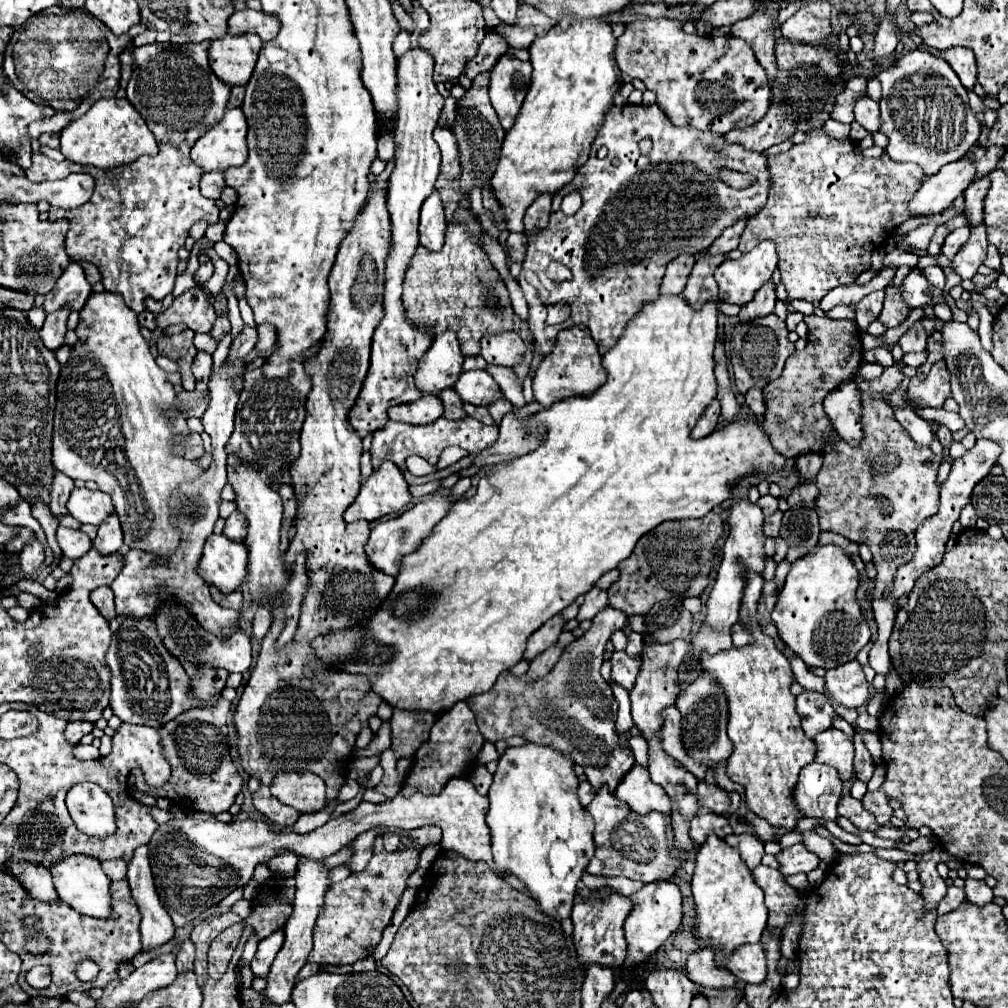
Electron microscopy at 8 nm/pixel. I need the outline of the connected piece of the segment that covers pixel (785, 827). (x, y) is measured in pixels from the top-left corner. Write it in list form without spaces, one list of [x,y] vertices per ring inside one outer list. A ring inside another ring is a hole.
[[[748,573],[740,617],[750,617],[752,623],[744,625],[752,631],[756,643],[746,647],[732,647],[716,655],[702,657],[702,669],[710,673],[724,689],[730,705],[728,737],[734,743],[732,755],[728,759],[728,777],[746,789],[748,809],[766,819],[778,837],[790,833],[798,821],[804,817],[792,799],[792,791],[798,783],[798,773],[804,765],[812,763],[816,757],[814,739],[804,735],[800,725],[800,715],[796,711],[796,697],[790,693],[794,681],[790,661],[776,649],[768,635],[760,633],[756,617],[756,605],[762,595],[764,579],[760,575]]]

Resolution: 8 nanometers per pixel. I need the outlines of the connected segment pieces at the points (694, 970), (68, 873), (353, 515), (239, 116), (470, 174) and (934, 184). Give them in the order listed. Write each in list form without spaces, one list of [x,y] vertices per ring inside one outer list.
[[[704,947],[698,953],[692,953],[686,963],[688,979],[702,987],[716,987],[716,989],[728,989],[738,987],[744,989],[744,981],[736,979],[728,969],[722,969],[714,961],[714,949]]]
[[[70,855],[66,859],[58,859],[50,865],[50,873],[58,891],[58,897],[70,903],[78,913],[90,917],[108,917],[112,911],[110,907],[110,879],[100,867],[98,859],[88,855]]]
[[[386,461],[378,471],[374,471],[366,479],[354,505],[346,509],[344,521],[346,523],[358,521],[358,519],[376,521],[384,515],[402,511],[410,501],[412,501],[412,495],[408,491],[408,483],[402,471],[396,465],[392,465],[392,461]]]
[[[238,107],[228,109],[222,121],[204,133],[192,147],[192,161],[204,171],[240,167],[246,157],[246,117]]]
[[[480,73],[474,81],[472,87],[466,91],[466,95],[458,101],[458,117],[454,123],[454,133],[458,137],[460,145],[460,155],[462,155],[462,177],[460,177],[460,187],[464,193],[468,193],[474,185],[474,181],[488,183],[490,177],[494,175],[494,169],[498,165],[498,155],[500,147],[504,141],[506,131],[502,129],[496,111],[490,105],[488,99],[488,73]]]
[[[962,157],[956,163],[944,165],[936,175],[932,175],[916,197],[910,201],[910,209],[914,215],[932,215],[940,213],[940,209],[946,209],[952,205],[952,201],[972,183],[976,175],[976,165],[970,157]]]

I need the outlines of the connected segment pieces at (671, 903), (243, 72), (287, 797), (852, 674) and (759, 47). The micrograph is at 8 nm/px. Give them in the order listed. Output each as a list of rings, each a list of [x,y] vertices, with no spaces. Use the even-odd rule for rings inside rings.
[[[654,881],[644,885],[640,891],[636,891],[632,897],[632,911],[626,917],[624,933],[628,941],[628,955],[626,955],[626,967],[636,967],[638,963],[646,961],[656,949],[674,933],[682,923],[682,895],[678,885],[672,881]]]
[[[226,35],[220,41],[212,41],[210,67],[216,73],[216,77],[220,77],[220,81],[228,87],[246,85],[254,71],[260,47],[260,37]]]
[[[278,773],[270,789],[278,801],[300,813],[316,813],[326,806],[326,785],[312,773]]]
[[[858,661],[846,663],[842,667],[826,671],[826,687],[832,693],[834,701],[850,709],[860,709],[872,697],[872,687],[866,681],[864,669]]]
[[[760,7],[752,17],[732,25],[732,37],[742,37],[754,51],[758,63],[766,69],[770,83],[776,75],[776,57],[774,57],[774,17],[770,7]]]

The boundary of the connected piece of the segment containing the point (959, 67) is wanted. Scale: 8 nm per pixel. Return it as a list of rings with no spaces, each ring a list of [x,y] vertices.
[[[925,44],[920,45],[918,49],[920,51],[928,51],[936,57],[946,59],[948,65],[954,69],[954,73],[960,77],[962,85],[968,91],[974,89],[974,85],[976,85],[976,59],[974,59],[974,53],[972,51],[968,51],[964,47],[939,51]]]

